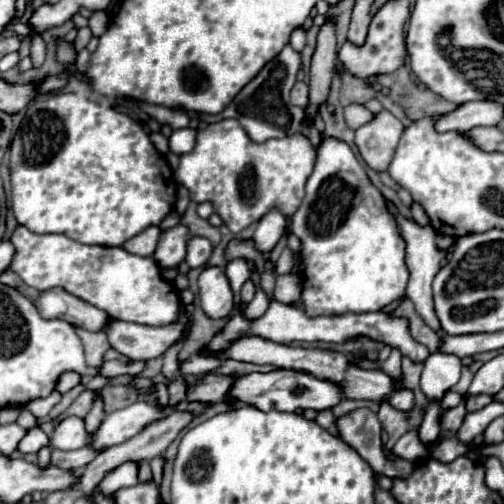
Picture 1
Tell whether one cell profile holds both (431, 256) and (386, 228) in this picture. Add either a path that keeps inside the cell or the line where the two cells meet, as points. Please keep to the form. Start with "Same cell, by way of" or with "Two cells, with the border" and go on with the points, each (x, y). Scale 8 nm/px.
Two cells, with the border (387, 198), (388, 210), (393, 214), (399, 228), (399, 233), (405, 240), (406, 245), (405, 261), (410, 273), (406, 298)

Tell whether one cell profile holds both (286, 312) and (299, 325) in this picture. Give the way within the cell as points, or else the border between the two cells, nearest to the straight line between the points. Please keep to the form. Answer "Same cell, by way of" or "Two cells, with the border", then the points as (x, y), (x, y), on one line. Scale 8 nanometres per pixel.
Same cell, by way of (293, 319)

